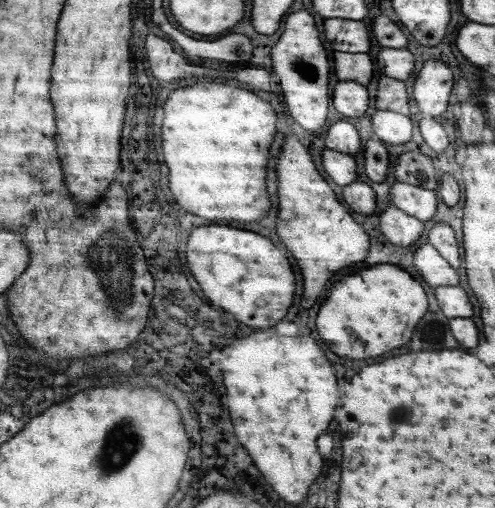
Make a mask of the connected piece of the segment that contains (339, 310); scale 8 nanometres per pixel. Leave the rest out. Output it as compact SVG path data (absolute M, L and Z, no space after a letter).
M376 264L354 276L346 276L346 284L342 278L332 286L318 310L316 330L336 356L362 360L404 346L424 312L426 294L422 286L392 264Z

